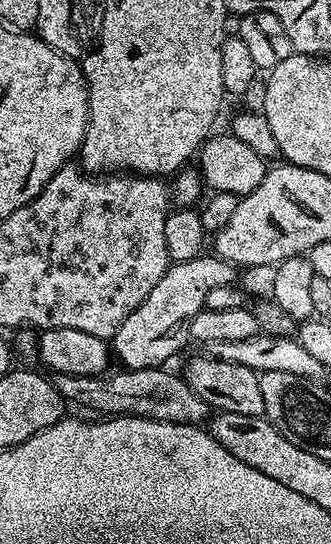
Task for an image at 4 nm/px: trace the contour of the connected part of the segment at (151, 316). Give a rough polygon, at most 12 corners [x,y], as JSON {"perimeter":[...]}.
{"perimeter":[[215,254],[169,263],[110,348],[124,368],[167,365],[210,290],[235,285]]}

